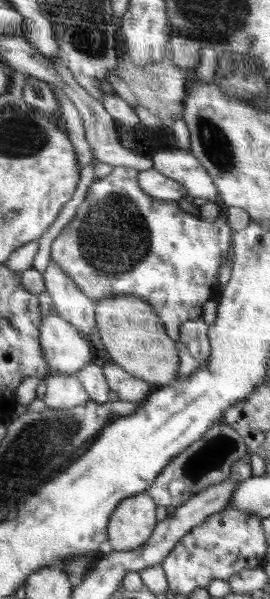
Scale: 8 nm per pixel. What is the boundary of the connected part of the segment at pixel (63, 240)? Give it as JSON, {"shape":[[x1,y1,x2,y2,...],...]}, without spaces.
{"shape":[[117,166,107,176,96,178,72,221,54,238,51,261,94,302,118,295,141,298,154,308,166,335,176,342,180,339,181,325,201,318,202,307,220,289,219,268,230,256,234,231,229,227,226,208,223,207,212,222,204,222,198,216,183,212,176,200,160,200,146,194,139,185,138,173,135,168]]}

